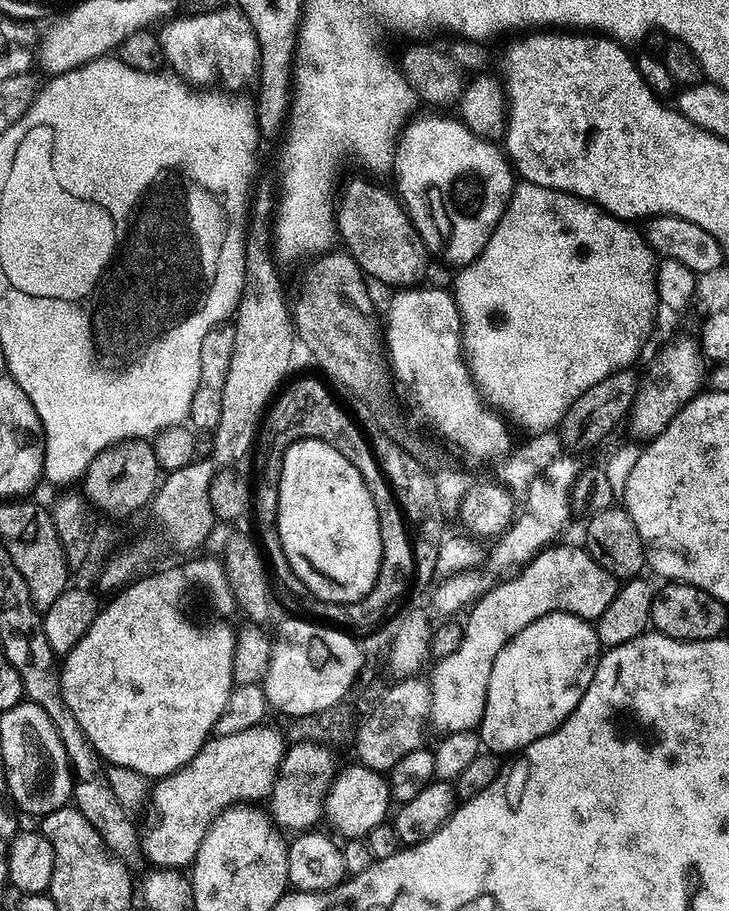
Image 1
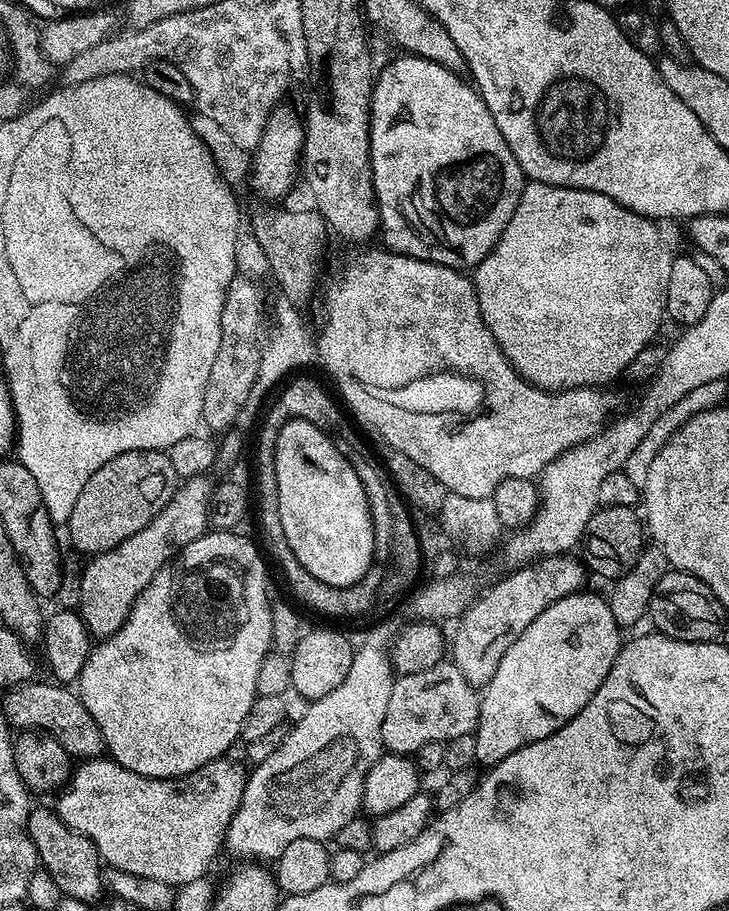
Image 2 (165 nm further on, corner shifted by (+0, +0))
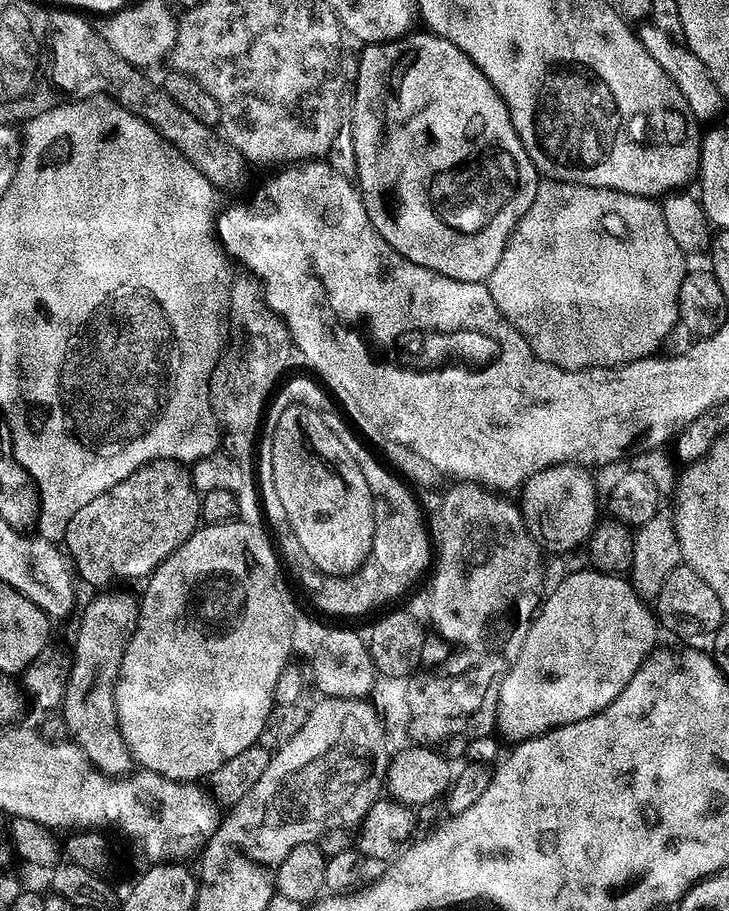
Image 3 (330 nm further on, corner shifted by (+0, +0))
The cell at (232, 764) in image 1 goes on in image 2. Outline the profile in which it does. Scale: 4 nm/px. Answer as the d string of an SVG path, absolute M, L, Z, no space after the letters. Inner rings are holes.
M88 758L71 769L66 783L59 789L60 797L54 803L54 811L66 826L90 838L96 853L108 868L126 870L126 874L142 874L142 878L158 878L158 882L179 886L209 875L208 867L220 848L222 852L224 836L238 810L238 802L242 802L248 781L246 768L228 759L212 760L190 775L178 776L175 780L159 780L134 774L111 758Z

